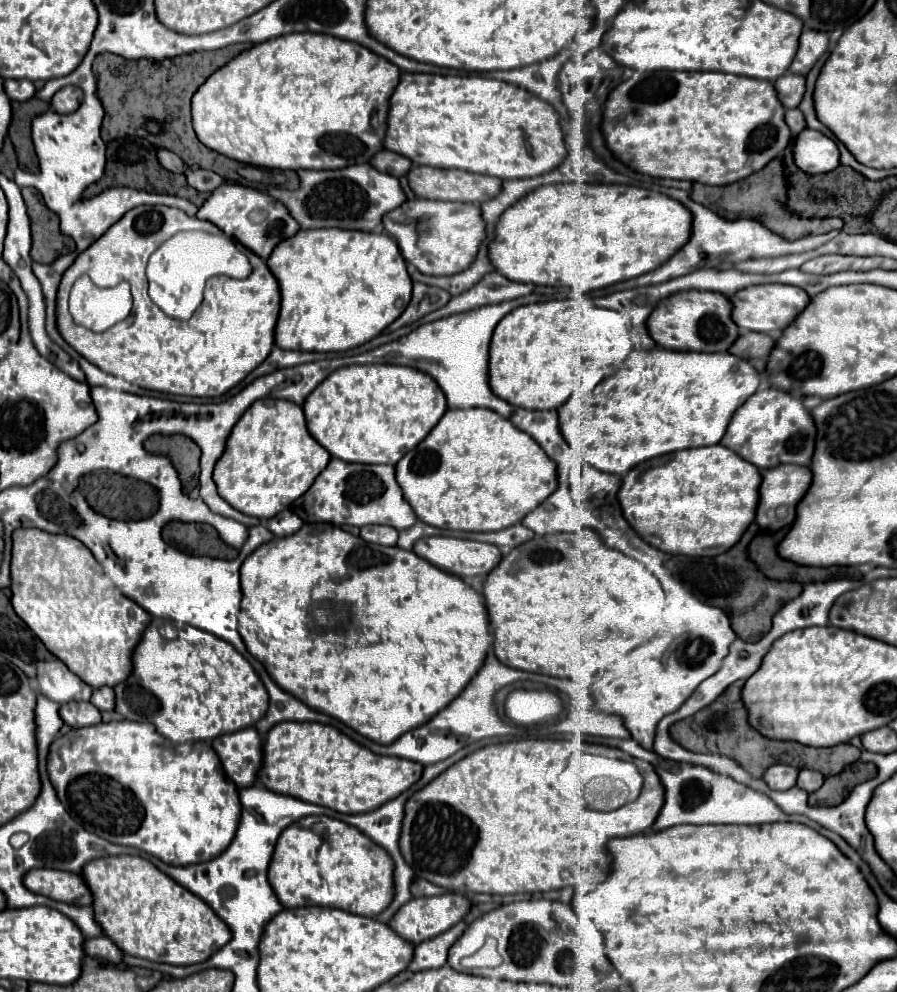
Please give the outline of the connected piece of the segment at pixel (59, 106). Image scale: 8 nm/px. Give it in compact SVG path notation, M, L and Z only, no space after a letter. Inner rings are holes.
M66 86L64 90L54 94L50 104L52 104L52 110L56 110L58 114L70 114L80 108L82 100L84 100L84 92L78 86Z

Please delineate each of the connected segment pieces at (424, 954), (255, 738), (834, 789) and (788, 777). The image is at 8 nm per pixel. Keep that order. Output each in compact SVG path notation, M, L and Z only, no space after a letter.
M458 922L456 926L452 926L452 930L440 934L436 938L430 938L430 940L426 940L422 944L418 944L416 946L416 958L412 958L408 968L412 972L442 968L448 962L448 950L464 934L466 928L468 928L466 922Z
M256 728L214 738L214 750L220 756L226 776L238 786L248 788L258 780L262 768L262 738Z
M858 762L852 768L848 766L840 774L826 778L824 786L810 796L810 802L816 804L816 806L834 806L834 804L842 802L842 798L852 792L852 788L860 782L860 778L868 776L870 766L872 764Z
M774 764L766 770L764 780L768 782L768 786L772 786L772 790L790 790L796 786L798 780L798 768L794 766L786 766L786 764Z

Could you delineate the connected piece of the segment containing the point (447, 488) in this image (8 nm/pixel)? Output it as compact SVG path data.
M488 408L448 410L436 430L396 464L396 478L418 520L430 526L464 532L494 532L518 524L558 488L556 464L540 450L536 440L518 430L508 418Z

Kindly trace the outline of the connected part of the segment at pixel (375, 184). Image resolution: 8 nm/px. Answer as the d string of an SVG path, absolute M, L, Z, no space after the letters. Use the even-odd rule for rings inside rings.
M372 164L364 166L346 166L344 170L300 170L300 188L282 190L270 188L276 200L286 202L292 216L300 222L304 230L308 228L346 228L374 232L382 226L382 216L390 210L396 210L406 202L406 194L400 186L400 180L376 170Z

